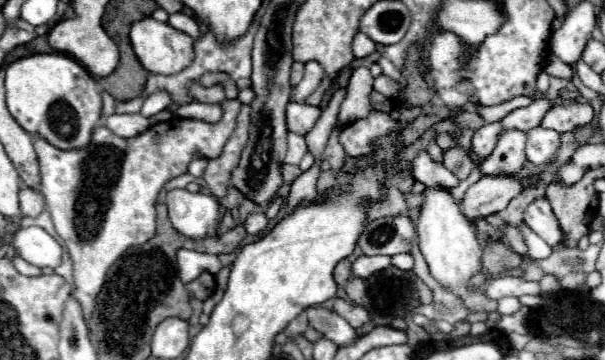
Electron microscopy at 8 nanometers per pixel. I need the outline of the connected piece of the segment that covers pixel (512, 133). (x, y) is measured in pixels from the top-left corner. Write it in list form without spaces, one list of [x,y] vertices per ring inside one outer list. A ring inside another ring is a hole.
[[[505,130],[499,136],[499,142],[491,156],[487,156],[479,170],[483,176],[517,176],[523,170],[527,156],[525,156],[525,142],[527,134],[519,130]]]

